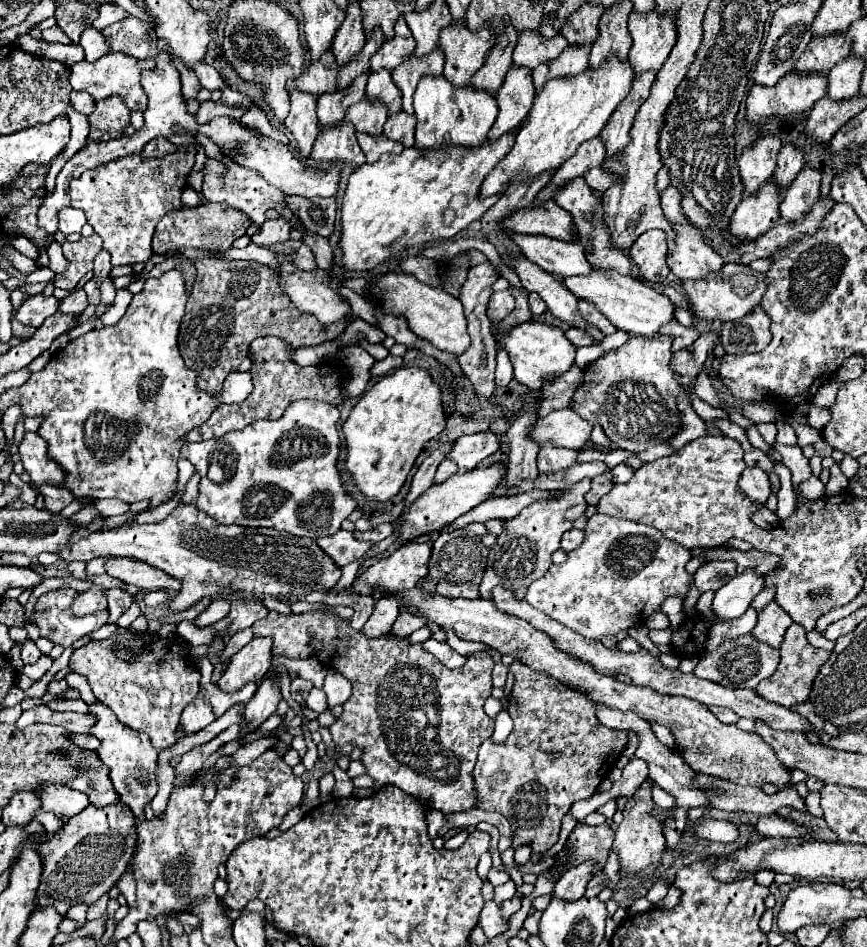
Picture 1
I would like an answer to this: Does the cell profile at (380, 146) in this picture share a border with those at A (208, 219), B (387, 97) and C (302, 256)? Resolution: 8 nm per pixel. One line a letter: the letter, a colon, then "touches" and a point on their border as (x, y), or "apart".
A: apart
B: apart
C: apart

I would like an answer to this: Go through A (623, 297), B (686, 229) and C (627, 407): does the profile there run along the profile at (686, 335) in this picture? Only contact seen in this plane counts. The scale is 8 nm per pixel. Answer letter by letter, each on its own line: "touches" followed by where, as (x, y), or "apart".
A: touches (663, 325)
B: apart
C: touches (672, 340)

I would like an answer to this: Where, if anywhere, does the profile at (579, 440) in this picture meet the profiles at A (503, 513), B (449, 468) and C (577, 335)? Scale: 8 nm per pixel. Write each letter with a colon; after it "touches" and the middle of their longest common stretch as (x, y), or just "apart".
A: apart
B: apart
C: apart

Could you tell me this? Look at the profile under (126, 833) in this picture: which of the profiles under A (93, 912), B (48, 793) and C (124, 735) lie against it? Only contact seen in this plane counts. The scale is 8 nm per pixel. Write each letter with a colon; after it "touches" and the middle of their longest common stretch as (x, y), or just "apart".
A: touches (97, 898)
B: touches (77, 812)
C: touches (130, 809)

